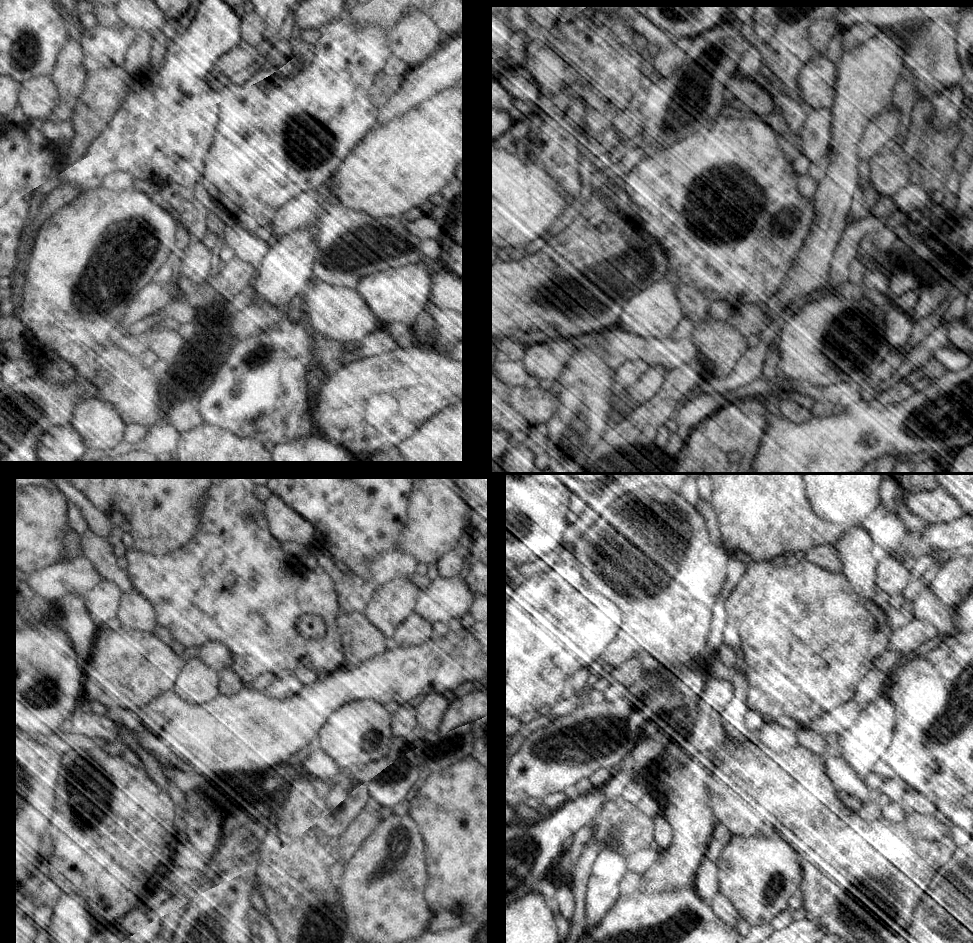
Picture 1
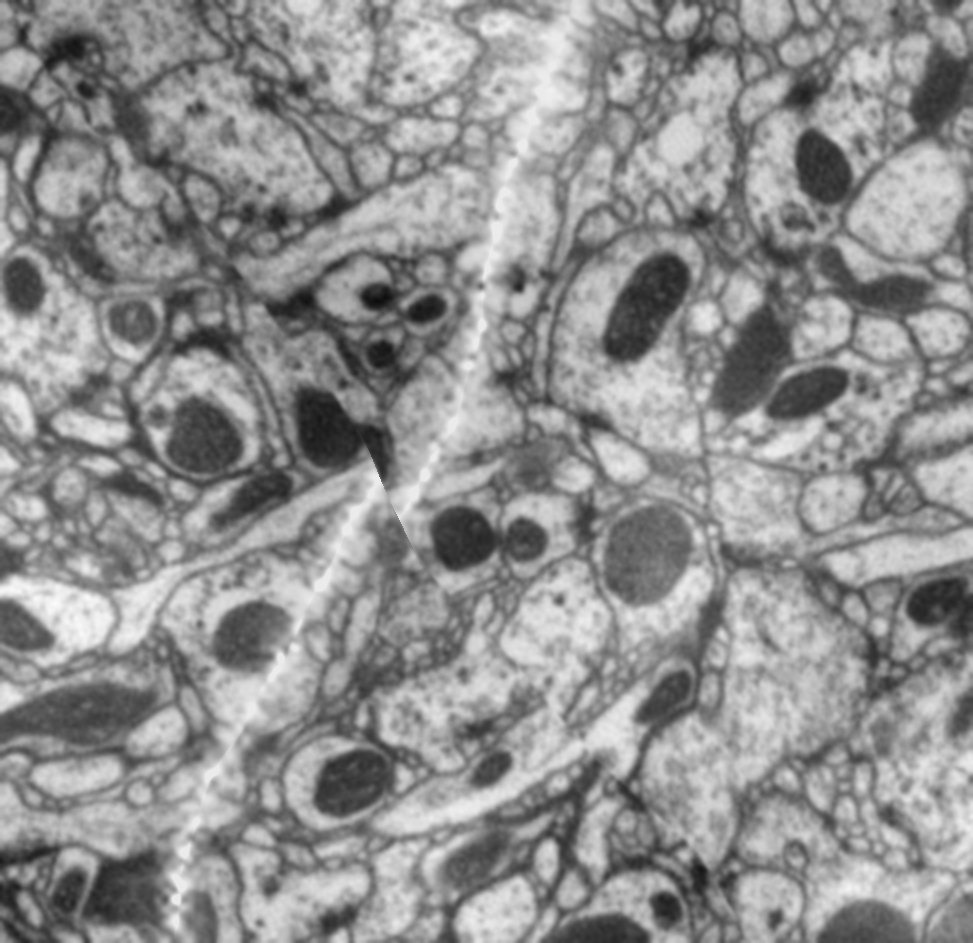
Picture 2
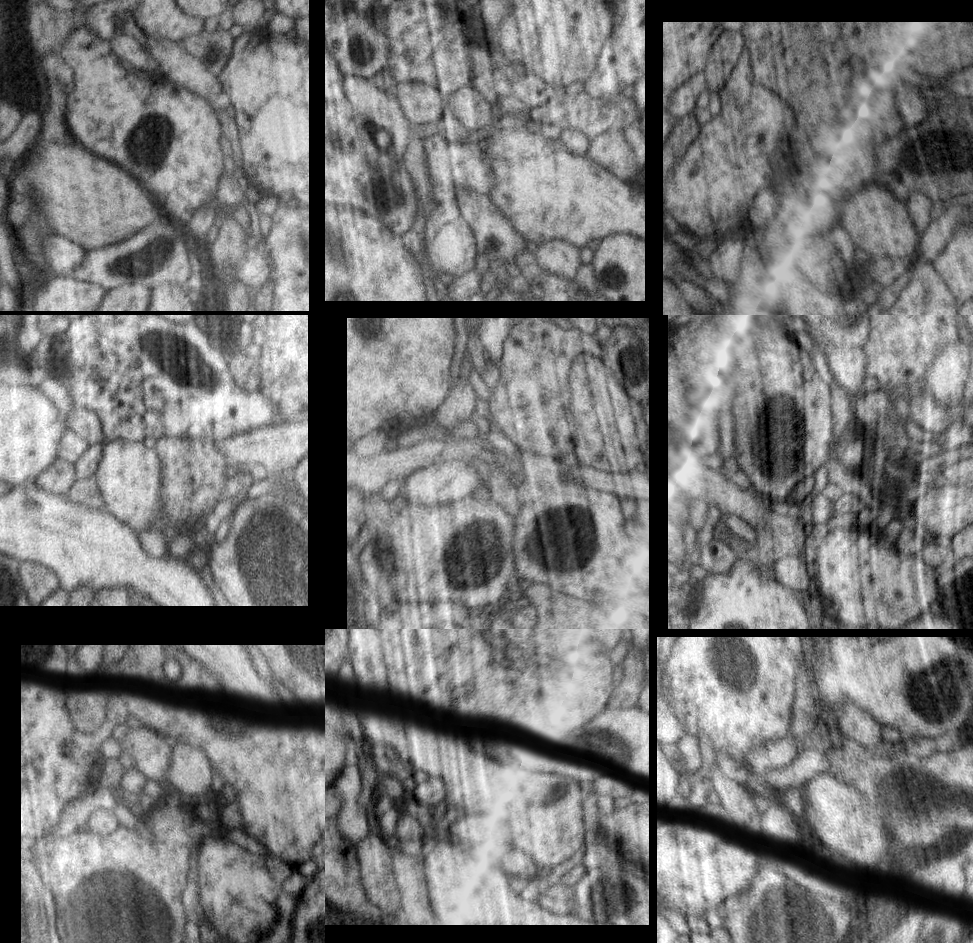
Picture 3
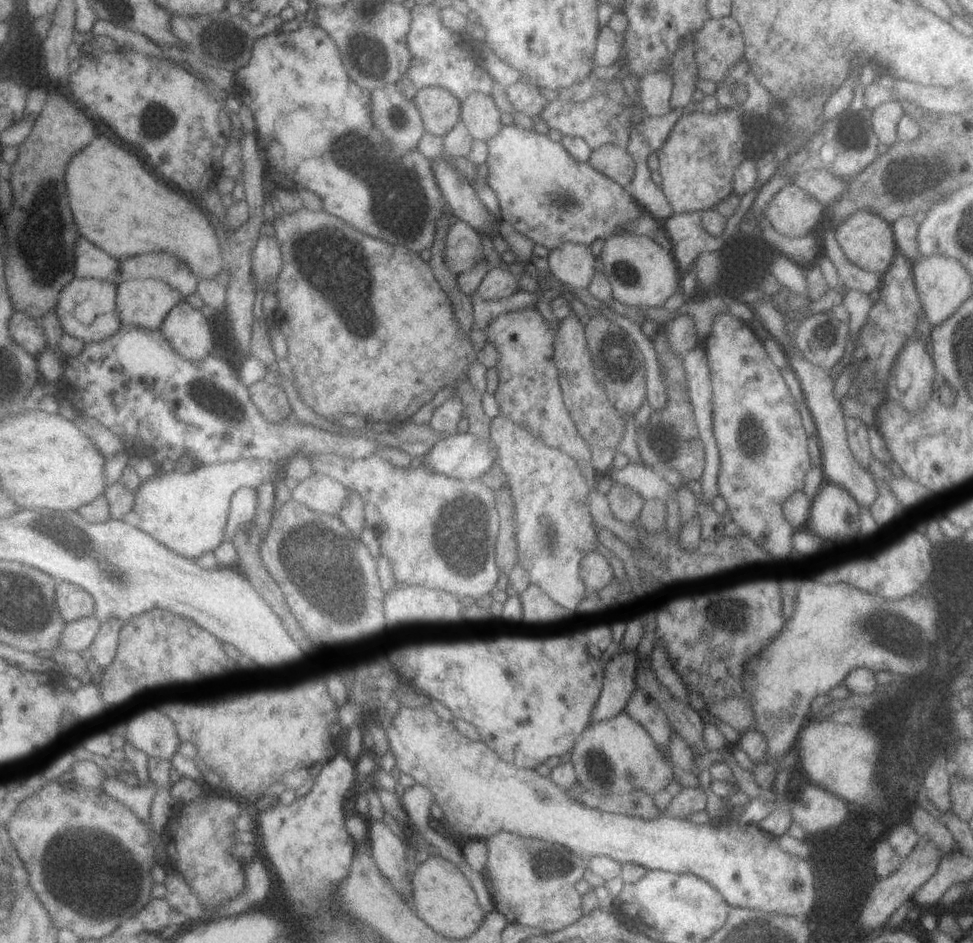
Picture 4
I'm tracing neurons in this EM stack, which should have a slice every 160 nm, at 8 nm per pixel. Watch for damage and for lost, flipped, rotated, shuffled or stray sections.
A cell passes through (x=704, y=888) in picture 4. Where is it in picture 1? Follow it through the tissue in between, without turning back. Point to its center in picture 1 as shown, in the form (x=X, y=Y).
(x=794, y=462)

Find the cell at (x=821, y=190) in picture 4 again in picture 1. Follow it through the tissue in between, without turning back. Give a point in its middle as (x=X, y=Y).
(x=135, y=613)

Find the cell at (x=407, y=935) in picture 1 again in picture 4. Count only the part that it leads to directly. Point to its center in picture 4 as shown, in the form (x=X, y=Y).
(x=599, y=424)

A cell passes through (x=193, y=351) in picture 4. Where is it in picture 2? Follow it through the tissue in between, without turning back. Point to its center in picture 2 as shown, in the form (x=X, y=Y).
(x=823, y=321)

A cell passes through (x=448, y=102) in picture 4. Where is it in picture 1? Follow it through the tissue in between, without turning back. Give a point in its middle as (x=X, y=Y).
(x=37, y=98)

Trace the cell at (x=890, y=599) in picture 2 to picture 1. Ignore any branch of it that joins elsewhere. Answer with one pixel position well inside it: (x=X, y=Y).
(x=892, y=577)

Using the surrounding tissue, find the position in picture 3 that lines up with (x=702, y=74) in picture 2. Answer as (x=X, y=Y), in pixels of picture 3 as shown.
(x=267, y=59)

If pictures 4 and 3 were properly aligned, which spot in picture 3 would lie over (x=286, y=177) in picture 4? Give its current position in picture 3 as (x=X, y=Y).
(x=267, y=177)

